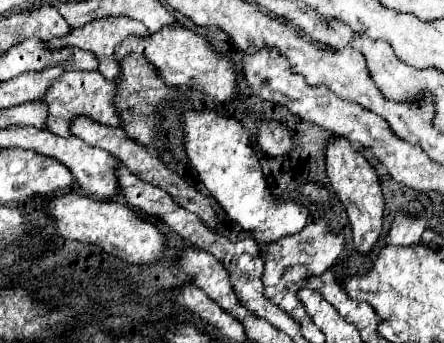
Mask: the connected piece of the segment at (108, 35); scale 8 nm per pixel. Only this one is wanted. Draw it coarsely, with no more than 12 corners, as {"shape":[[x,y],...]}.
{"shape":[[104,17],[72,29],[44,47],[80,47],[96,55],[112,81],[120,71],[116,43],[148,35],[128,17]]}

